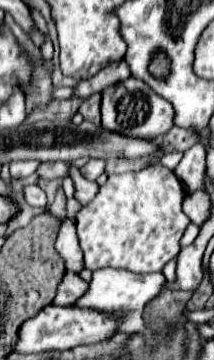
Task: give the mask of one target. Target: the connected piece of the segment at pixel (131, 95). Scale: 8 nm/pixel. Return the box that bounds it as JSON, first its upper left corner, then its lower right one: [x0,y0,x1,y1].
[100,77,174,137]

